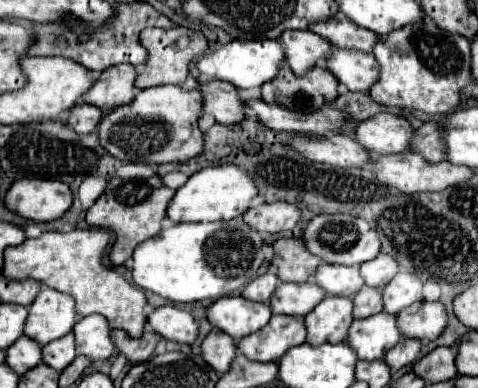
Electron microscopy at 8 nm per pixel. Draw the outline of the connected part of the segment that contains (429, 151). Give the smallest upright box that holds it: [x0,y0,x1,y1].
[409,123,445,163]

